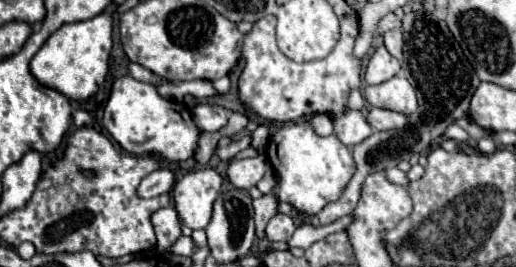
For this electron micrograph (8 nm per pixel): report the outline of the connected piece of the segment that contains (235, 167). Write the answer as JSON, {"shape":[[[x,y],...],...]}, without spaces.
{"shape":[[[256,155],[250,159],[232,161],[228,165],[228,179],[238,189],[250,189],[254,187],[264,173],[270,169],[270,161],[266,155]]]}

